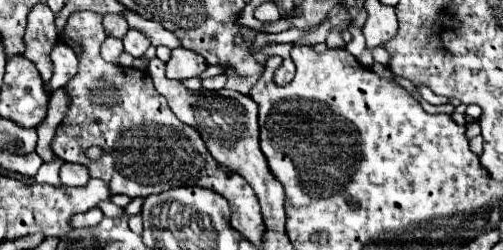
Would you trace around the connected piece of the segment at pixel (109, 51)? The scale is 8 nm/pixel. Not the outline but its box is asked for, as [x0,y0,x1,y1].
[102,37,122,63]

